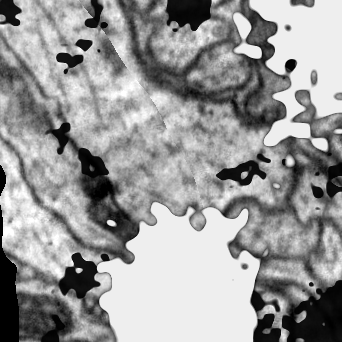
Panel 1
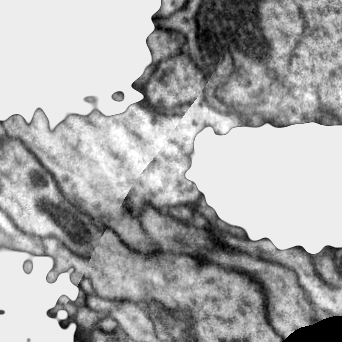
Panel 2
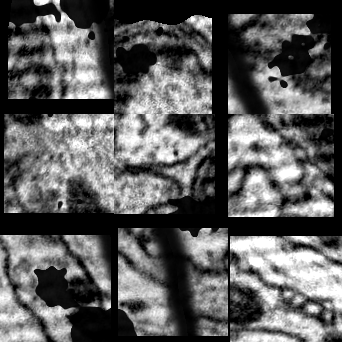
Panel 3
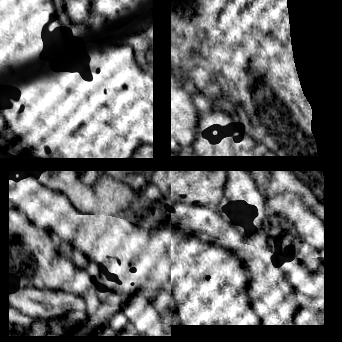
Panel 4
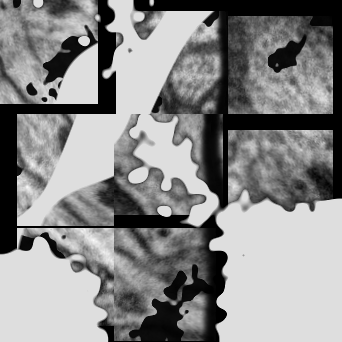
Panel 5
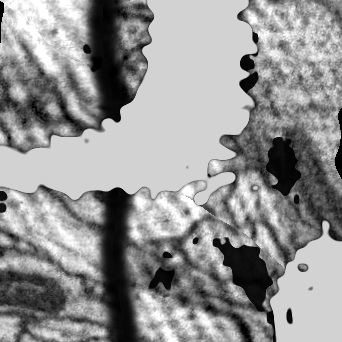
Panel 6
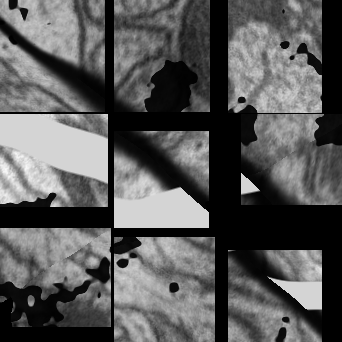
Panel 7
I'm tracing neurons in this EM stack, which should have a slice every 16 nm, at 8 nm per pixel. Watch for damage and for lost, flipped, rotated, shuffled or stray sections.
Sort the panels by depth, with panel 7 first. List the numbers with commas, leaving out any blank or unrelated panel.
7, 2, 4, 6, 3, 1, 5

